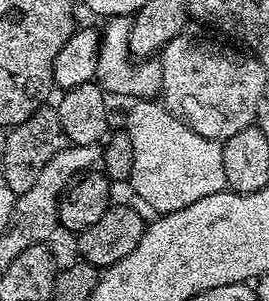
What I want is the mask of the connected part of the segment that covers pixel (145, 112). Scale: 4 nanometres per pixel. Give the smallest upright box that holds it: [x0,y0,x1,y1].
[126,101,226,216]

